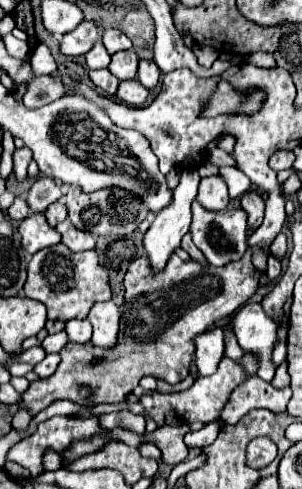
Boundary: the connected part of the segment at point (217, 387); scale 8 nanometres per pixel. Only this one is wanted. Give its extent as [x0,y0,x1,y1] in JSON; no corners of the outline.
[139,351,259,425]

